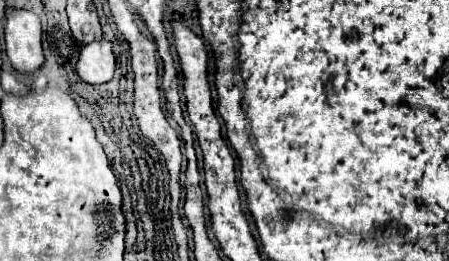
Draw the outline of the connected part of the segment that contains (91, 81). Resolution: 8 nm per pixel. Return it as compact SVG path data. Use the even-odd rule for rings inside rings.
M98 39L88 43L80 51L80 59L76 63L78 77L88 85L102 85L112 79L116 57L112 53L112 43L108 39Z

